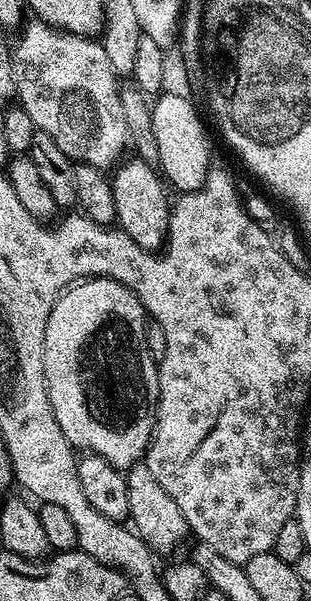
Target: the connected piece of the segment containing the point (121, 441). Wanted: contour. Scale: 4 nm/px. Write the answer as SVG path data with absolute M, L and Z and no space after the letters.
M98 276L75 283L58 297L52 314L48 314L48 326L44 330L44 358L40 361L40 375L46 380L48 398L52 402L52 414L56 414L56 422L60 422L60 430L64 430L64 438L68 438L70 447L79 453L95 452L98 456L108 458L108 462L112 462L112 466L120 470L129 470L145 457L142 456L145 452L147 455L154 435L154 419L158 417L158 366L149 353L148 342L145 341L147 319L142 304L136 298L136 294L132 294L132 290L125 288L117 278Z

